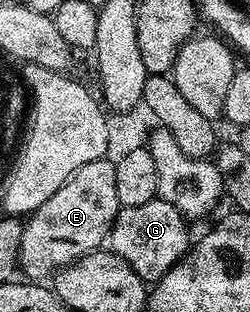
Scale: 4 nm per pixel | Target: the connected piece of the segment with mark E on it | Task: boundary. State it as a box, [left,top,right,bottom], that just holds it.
[17,157,122,279]

